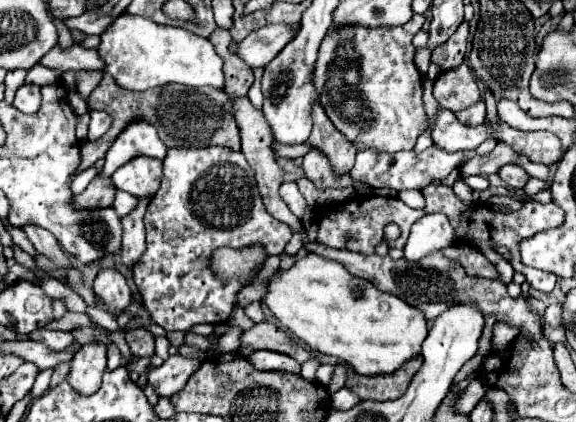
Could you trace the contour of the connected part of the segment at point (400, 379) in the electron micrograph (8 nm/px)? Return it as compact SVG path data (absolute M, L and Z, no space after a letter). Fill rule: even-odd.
M418 355L418 357L408 359L400 369L396 369L390 375L366 377L366 375L356 373L346 381L346 387L350 391L354 391L362 401L366 401L366 399L374 399L374 401L398 399L406 391L412 375L420 369L420 365L422 365L422 357Z

